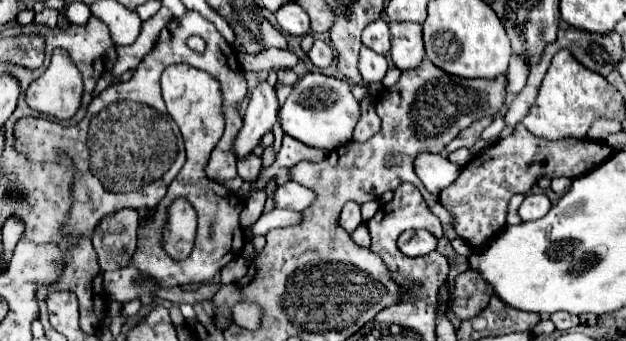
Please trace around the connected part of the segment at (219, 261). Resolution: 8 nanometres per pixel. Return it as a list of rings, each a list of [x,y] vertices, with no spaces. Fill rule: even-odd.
[[[174,64],[174,66],[168,66],[162,74],[162,96],[164,96],[168,114],[172,116],[172,120],[178,124],[182,132],[184,146],[186,146],[186,164],[168,186],[168,194],[156,206],[154,216],[146,218],[146,222],[142,222],[142,226],[138,228],[137,250],[130,258],[128,266],[146,274],[150,280],[154,280],[162,288],[174,288],[174,286],[210,282],[218,270],[222,270],[230,260],[242,254],[246,240],[244,240],[244,230],[240,228],[240,222],[238,222],[238,216],[242,212],[242,204],[238,196],[230,192],[228,188],[206,178],[206,166],[208,166],[210,154],[224,132],[224,120],[220,112],[222,96],[220,96],[218,82],[210,74],[204,74],[202,70],[184,66],[184,64]],[[178,196],[196,198],[198,236],[196,236],[192,254],[182,262],[172,262],[170,256],[162,250],[160,238],[162,238],[162,228],[166,222],[166,210],[170,202]]]

